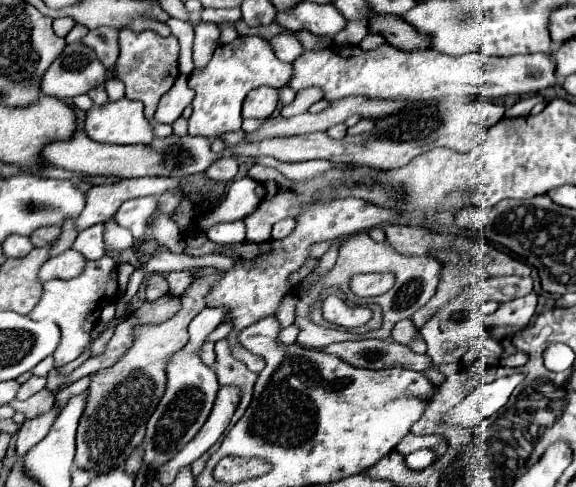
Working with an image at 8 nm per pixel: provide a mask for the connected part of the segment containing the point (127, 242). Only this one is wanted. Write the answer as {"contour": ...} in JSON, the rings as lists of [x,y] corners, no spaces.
{"contour":[[[114,218],[108,220],[104,224],[104,228],[106,228],[104,230],[104,240],[106,240],[106,248],[108,250],[124,250],[124,248],[130,248],[134,244],[132,234],[128,230],[124,230],[122,226],[118,226],[114,222]]]}

